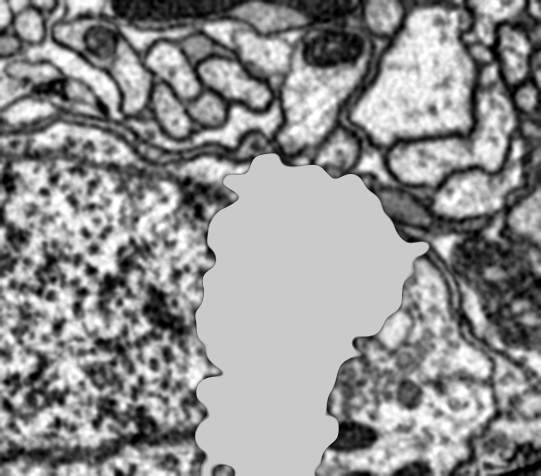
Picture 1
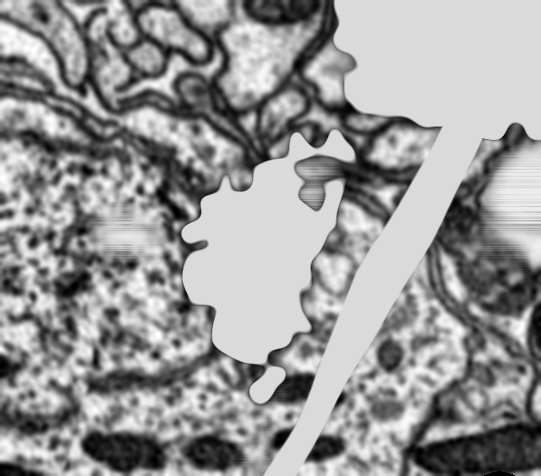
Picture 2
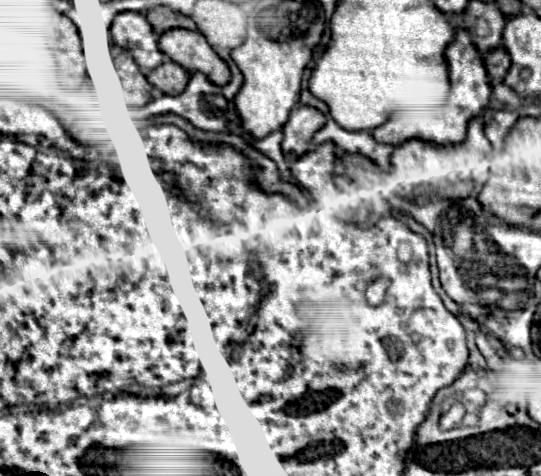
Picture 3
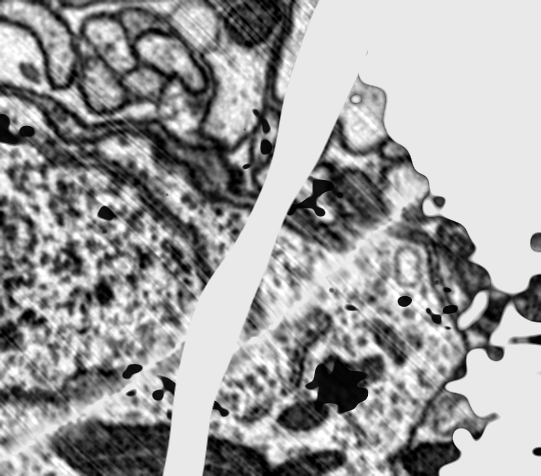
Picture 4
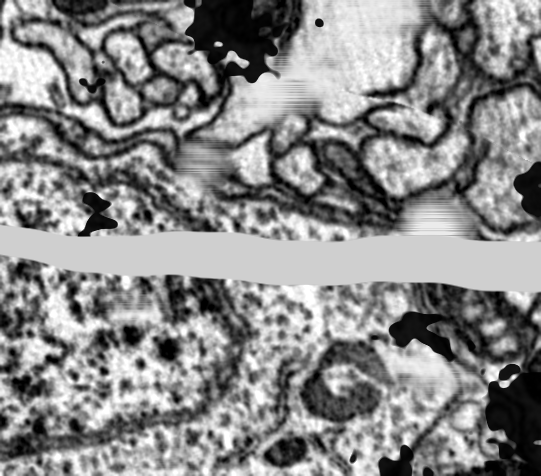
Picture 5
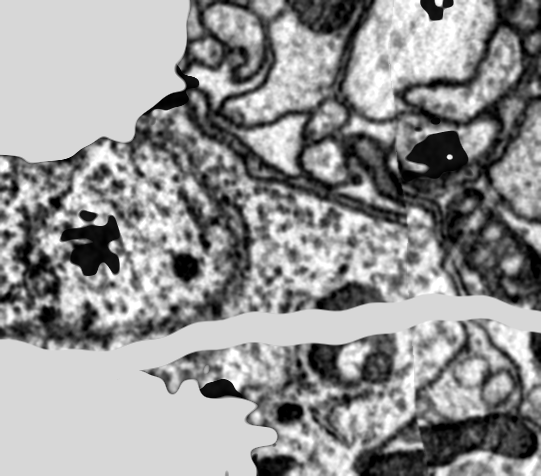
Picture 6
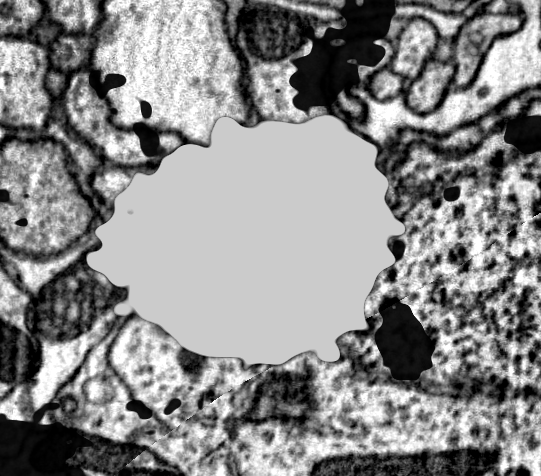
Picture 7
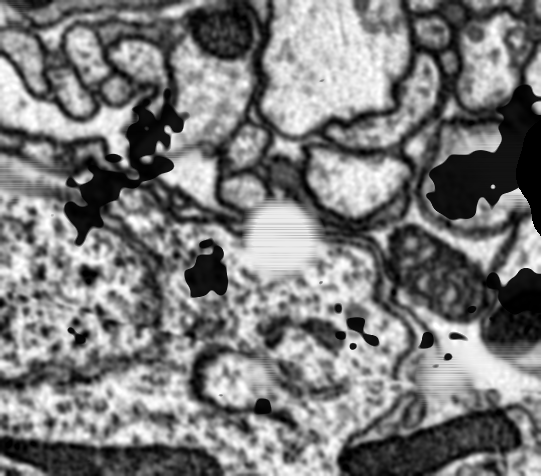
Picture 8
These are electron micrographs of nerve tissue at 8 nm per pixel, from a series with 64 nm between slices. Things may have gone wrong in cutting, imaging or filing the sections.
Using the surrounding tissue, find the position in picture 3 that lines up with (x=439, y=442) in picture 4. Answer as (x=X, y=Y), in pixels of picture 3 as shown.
(x=437, y=438)

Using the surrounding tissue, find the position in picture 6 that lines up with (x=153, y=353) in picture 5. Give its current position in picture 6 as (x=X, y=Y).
(x=171, y=267)

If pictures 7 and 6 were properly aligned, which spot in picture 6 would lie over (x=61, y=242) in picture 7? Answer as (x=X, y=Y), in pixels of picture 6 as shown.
(x=517, y=202)

